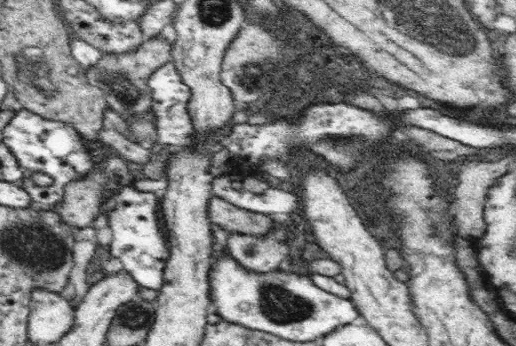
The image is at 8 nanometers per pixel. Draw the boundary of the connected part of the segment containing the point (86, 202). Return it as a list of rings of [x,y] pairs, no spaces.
[[[104,149],[105,160],[99,162],[89,174],[71,181],[64,190],[64,196],[58,205],[55,205],[55,213],[61,217],[63,223],[69,227],[89,227],[99,214],[103,202],[111,196],[111,192],[119,190],[121,186],[132,185],[135,181],[133,175],[129,173],[128,162],[115,150]]]

